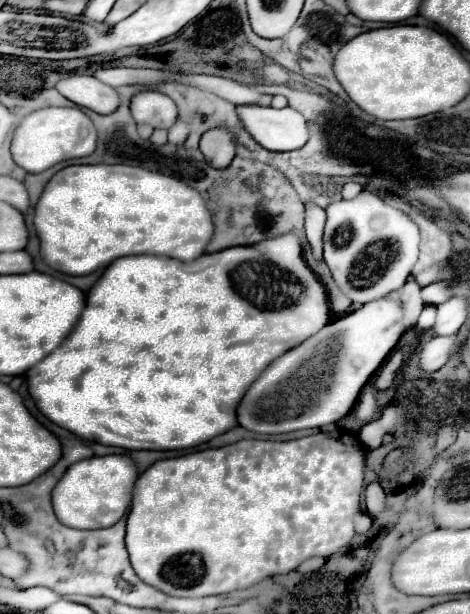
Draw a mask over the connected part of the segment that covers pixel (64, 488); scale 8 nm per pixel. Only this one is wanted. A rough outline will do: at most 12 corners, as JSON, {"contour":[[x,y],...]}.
{"contour":[[126,454],[72,464],[52,492],[60,522],[110,528],[130,512]]}

